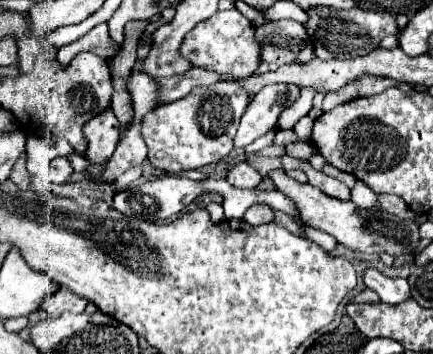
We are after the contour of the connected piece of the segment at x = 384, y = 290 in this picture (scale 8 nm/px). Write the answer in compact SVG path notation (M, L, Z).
M367 269L363 279L365 279L365 285L373 289L379 295L379 301L385 305L399 305L411 297L407 279L385 277L377 269Z

